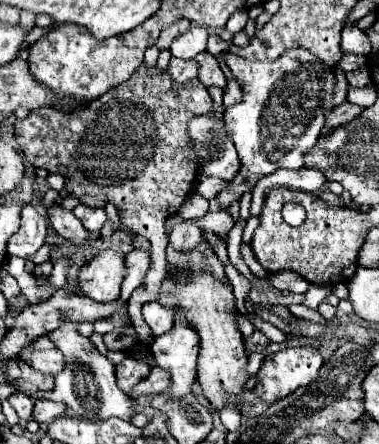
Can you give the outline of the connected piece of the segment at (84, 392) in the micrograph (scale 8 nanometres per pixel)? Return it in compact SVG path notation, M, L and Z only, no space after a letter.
M64 320L56 330L48 334L48 338L58 346L58 350L64 354L66 366L64 370L56 376L56 386L52 392L40 394L42 398L64 402L68 408L72 408L74 416L84 418L84 420L108 420L108 418L120 418L126 422L132 422L132 416L136 414L134 410L134 400L128 398L116 384L116 372L112 360L102 356L90 338L82 336L78 332L78 324Z

